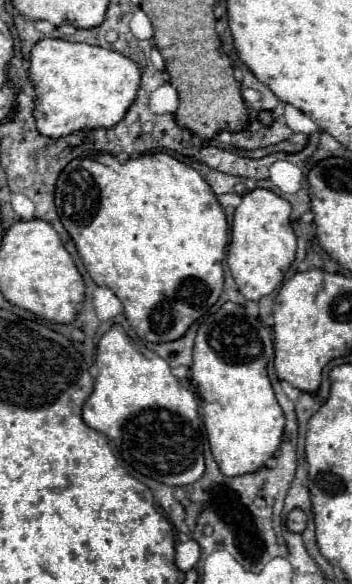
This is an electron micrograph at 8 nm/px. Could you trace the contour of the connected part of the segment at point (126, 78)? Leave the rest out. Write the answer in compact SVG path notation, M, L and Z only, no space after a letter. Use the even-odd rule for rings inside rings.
M41 39L33 47L29 77L37 91L37 129L53 139L79 129L115 127L133 105L141 81L139 67L129 57L113 49L63 39Z

